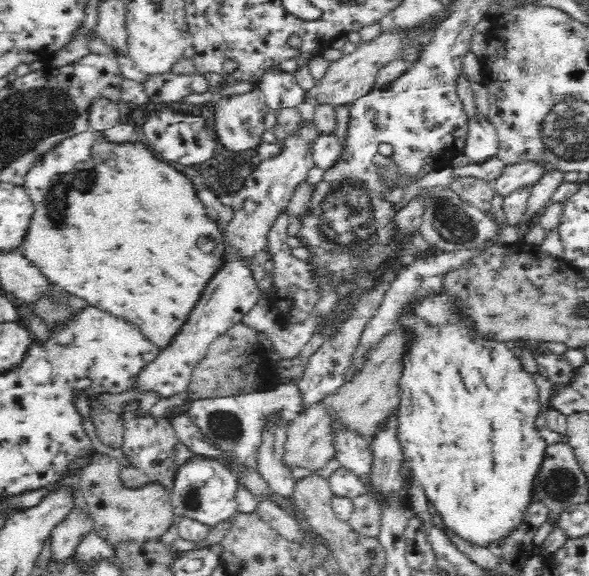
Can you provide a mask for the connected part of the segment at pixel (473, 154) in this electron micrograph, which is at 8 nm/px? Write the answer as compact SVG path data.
M484 119L469 121L464 154L471 164L482 164L495 158L499 151L498 133L495 126Z

